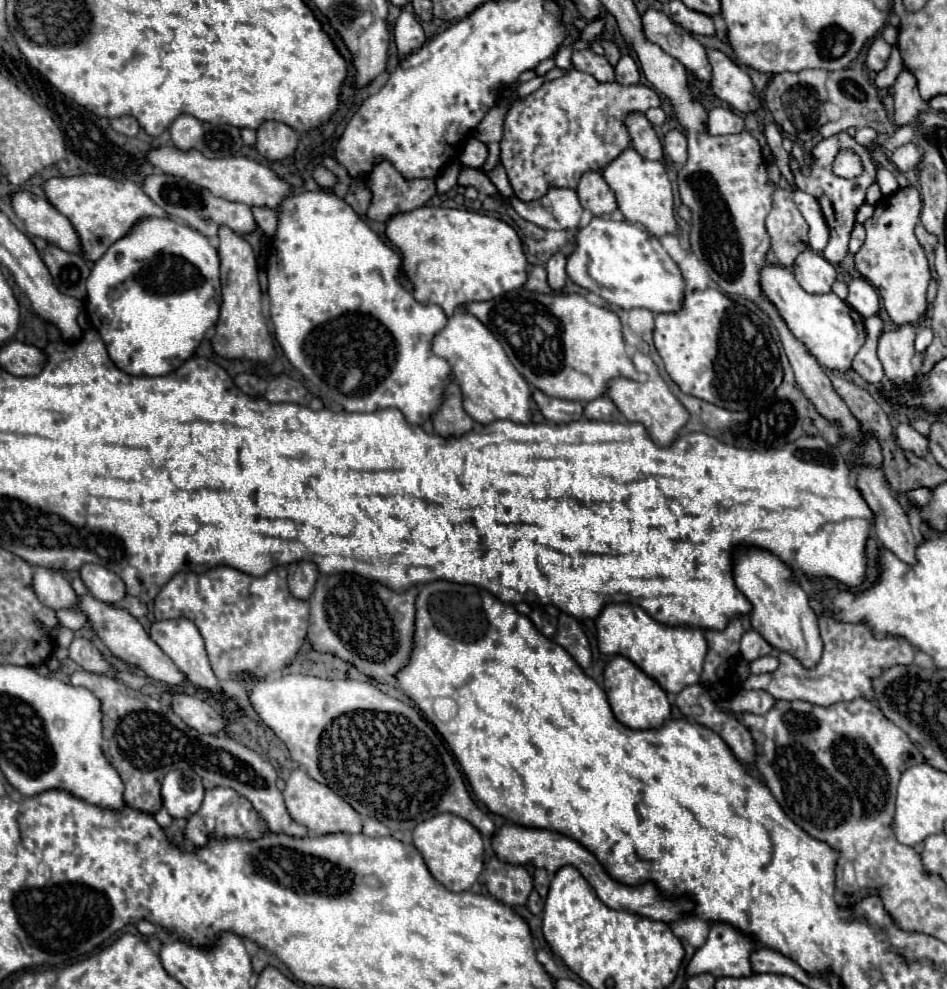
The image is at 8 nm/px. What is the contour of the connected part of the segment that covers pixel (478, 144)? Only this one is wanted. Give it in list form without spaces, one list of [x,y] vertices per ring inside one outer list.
[[[472,137],[472,139],[466,141],[466,145],[464,145],[462,153],[460,153],[460,163],[462,163],[464,167],[480,169],[480,167],[484,165],[486,157],[488,157],[486,145],[484,145],[482,141],[478,141],[476,137]]]

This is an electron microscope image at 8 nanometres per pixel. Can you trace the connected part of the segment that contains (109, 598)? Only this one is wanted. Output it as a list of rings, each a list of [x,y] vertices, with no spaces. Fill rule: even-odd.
[[[86,563],[80,569],[80,577],[88,591],[104,603],[118,603],[126,597],[126,585],[122,585],[122,579],[102,565]]]

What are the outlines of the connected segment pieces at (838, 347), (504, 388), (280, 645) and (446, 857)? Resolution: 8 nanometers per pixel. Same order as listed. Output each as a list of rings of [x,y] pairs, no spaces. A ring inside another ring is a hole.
[[[766,263],[760,269],[760,289],[762,295],[776,307],[778,315],[784,319],[792,335],[806,345],[806,349],[816,357],[816,361],[822,367],[838,371],[850,369],[854,355],[858,353],[858,349],[864,345],[866,339],[864,317],[860,313],[856,313],[846,301],[838,299],[834,293],[824,295],[806,293],[794,279],[794,273],[780,265]]]
[[[462,309],[448,317],[446,327],[432,341],[432,353],[450,363],[458,387],[462,389],[464,409],[474,421],[482,425],[498,419],[514,423],[530,421],[530,385],[514,365],[510,365],[510,359],[496,337],[474,315]]]
[[[216,567],[202,575],[174,575],[154,599],[156,619],[188,617],[204,637],[206,651],[218,681],[234,677],[266,679],[288,667],[308,629],[308,601],[294,599],[286,585],[286,567],[274,567],[264,577],[252,577],[232,567]]]
[[[452,813],[434,815],[414,827],[412,841],[416,849],[422,853],[424,863],[428,865],[432,877],[446,889],[460,893],[460,891],[468,891],[472,883],[476,883],[484,867],[484,841],[480,831],[474,825],[470,825],[466,819]]]

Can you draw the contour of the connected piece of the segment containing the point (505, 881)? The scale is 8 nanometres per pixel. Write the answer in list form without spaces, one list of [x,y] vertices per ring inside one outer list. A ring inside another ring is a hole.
[[[492,857],[484,871],[484,883],[490,895],[504,905],[526,905],[532,891],[532,877],[522,865],[508,865]]]

